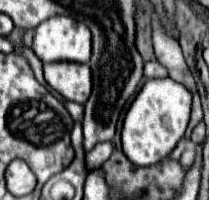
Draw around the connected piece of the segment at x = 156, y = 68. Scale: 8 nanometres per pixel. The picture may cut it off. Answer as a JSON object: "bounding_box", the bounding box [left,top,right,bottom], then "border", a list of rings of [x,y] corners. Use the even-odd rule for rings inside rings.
{"bounding_box":[145,59,167,79],"border":[[[155,59],[155,61],[149,61],[149,63],[145,63],[145,77],[147,79],[153,79],[153,77],[167,77],[167,69]]]}

